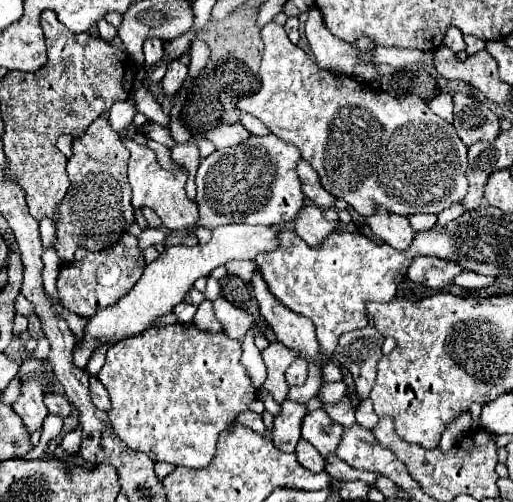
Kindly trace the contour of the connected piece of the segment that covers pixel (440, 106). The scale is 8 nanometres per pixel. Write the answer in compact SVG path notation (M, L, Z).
M448 93L436 95L434 99L430 99L428 107L430 107L438 117L442 117L444 121L452 121L452 95L448 95Z

